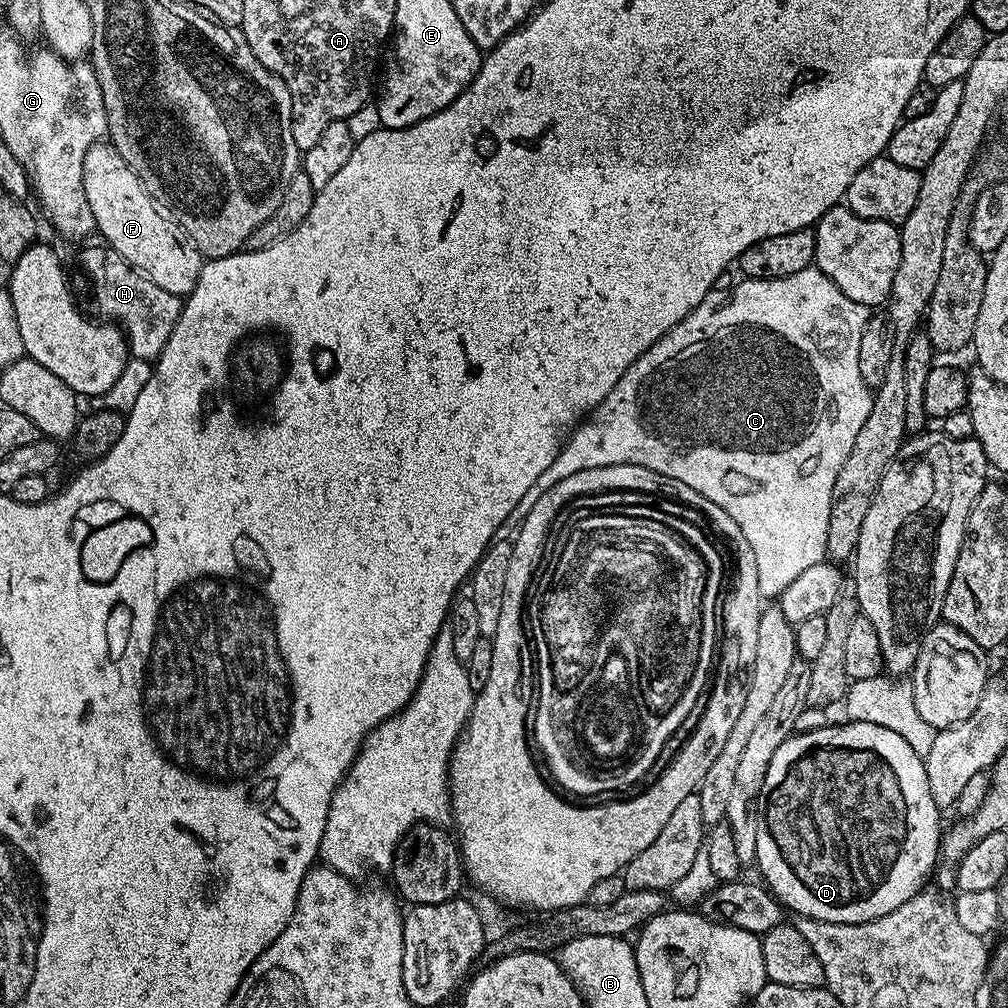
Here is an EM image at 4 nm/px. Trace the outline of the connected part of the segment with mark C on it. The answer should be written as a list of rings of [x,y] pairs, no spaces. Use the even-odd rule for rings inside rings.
[[[815,266],[806,270],[798,270],[798,274],[790,274],[786,278],[770,278],[769,280],[741,279],[741,284],[732,288],[727,296],[723,287],[717,286],[702,298],[702,302],[669,330],[646,354],[642,354],[622,378],[618,378],[618,386],[606,394],[606,398],[588,413],[586,419],[577,424],[576,431],[564,443],[564,449],[546,466],[538,482],[526,490],[526,498],[518,502],[512,512],[511,519],[519,522],[524,515],[542,498],[546,490],[550,490],[562,478],[570,478],[570,474],[578,474],[582,470],[594,470],[611,464],[637,464],[646,466],[648,472],[657,472],[664,476],[665,481],[677,485],[685,484],[690,490],[698,490],[709,505],[722,506],[734,522],[738,522],[738,530],[742,530],[746,542],[750,542],[750,550],[754,550],[754,566],[758,566],[758,590],[761,597],[779,598],[794,578],[805,573],[810,566],[823,561],[826,556],[826,526],[830,526],[830,506],[834,494],[834,482],[838,482],[838,470],[842,470],[842,462],[850,454],[854,446],[854,438],[858,438],[858,430],[866,423],[872,409],[873,389],[862,382],[862,373],[858,370],[858,342],[862,342],[862,330],[866,319],[863,304],[854,302],[842,294],[842,290],[832,287],[832,280]]]

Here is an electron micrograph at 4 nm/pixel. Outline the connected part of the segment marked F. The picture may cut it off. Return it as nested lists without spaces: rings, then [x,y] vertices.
[[[101,142],[90,146],[90,150],[86,152],[86,162],[82,166],[82,174],[86,186],[86,202],[90,202],[96,232],[104,235],[103,243],[107,247],[118,250],[118,254],[122,254],[122,258],[126,258],[126,262],[130,262],[134,270],[150,278],[154,286],[162,286],[162,290],[170,290],[170,294],[181,298],[188,297],[198,282],[198,274],[202,267],[200,252],[192,245],[191,238],[184,233],[184,227],[173,220],[171,215],[161,208],[153,200],[152,195],[144,189],[144,184],[138,178],[138,174],[130,170],[122,154],[118,154],[118,150],[111,142]]]

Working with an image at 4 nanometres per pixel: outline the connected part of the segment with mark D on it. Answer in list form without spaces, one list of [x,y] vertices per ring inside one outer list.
[[[848,720],[843,723],[833,723],[827,728],[819,728],[813,732],[795,733],[786,742],[782,742],[774,758],[770,758],[770,770],[766,770],[766,782],[762,782],[760,800],[756,803],[758,850],[755,867],[760,868],[761,874],[764,875],[762,880],[768,891],[789,913],[835,924],[861,924],[874,918],[882,918],[882,914],[890,914],[890,910],[898,910],[902,902],[910,902],[910,898],[917,896],[927,885],[924,883],[927,882],[932,867],[935,866],[936,860],[938,864],[941,859],[942,812],[930,794],[930,778],[926,778],[924,757],[916,753],[914,746],[910,746],[910,742],[902,738],[902,734],[894,734],[894,730],[886,730],[886,726],[874,726],[874,722]]]

